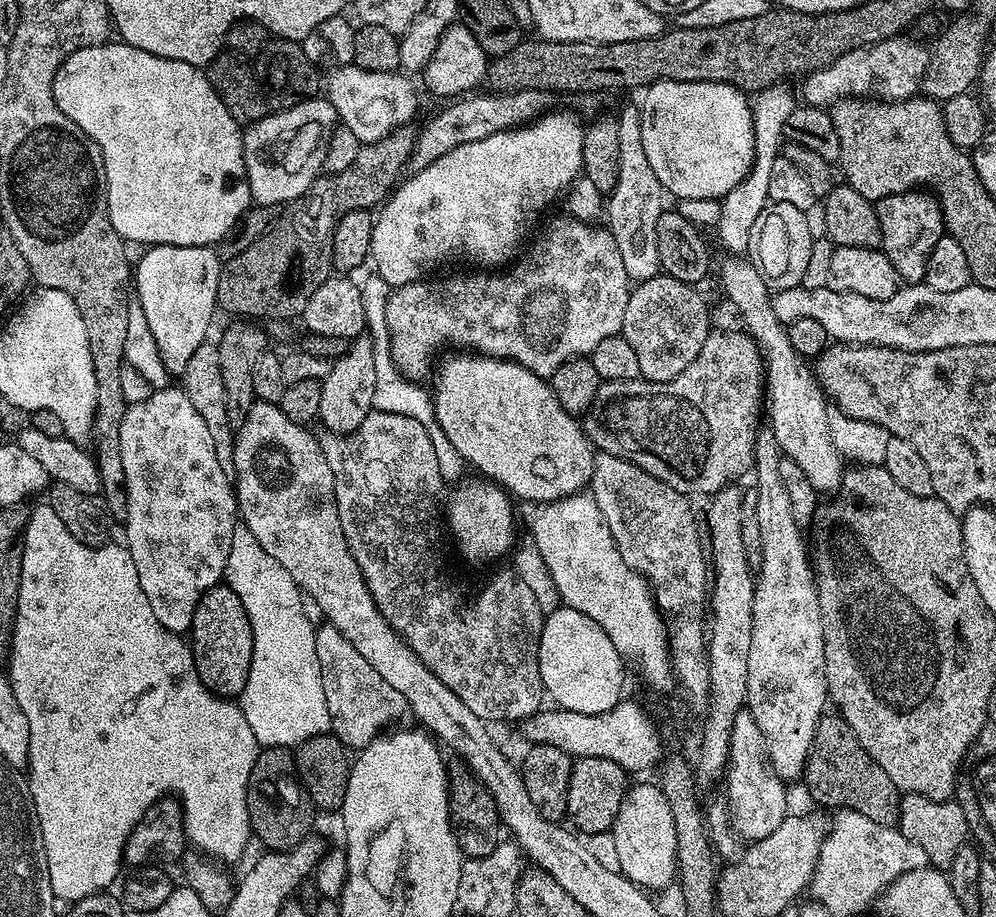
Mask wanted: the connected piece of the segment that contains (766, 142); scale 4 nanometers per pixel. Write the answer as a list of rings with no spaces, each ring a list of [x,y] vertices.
[[[781,82],[778,84],[772,84],[768,88],[764,88],[763,91],[757,93],[755,100],[753,101],[752,117],[754,118],[754,144],[755,144],[755,157],[752,160],[751,170],[748,172],[746,178],[742,180],[734,188],[730,190],[728,195],[721,199],[721,214],[718,224],[715,226],[715,233],[718,232],[718,238],[721,244],[730,252],[734,254],[740,254],[736,256],[745,255],[749,246],[749,234],[753,229],[754,221],[758,218],[758,214],[764,212],[770,202],[769,188],[770,177],[772,173],[772,167],[776,159],[780,157],[781,146],[784,142],[784,137],[787,131],[787,125],[789,122],[790,114],[798,106],[798,102],[795,93],[788,88],[788,84]]]

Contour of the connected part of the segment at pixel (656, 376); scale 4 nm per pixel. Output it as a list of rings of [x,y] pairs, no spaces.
[[[663,274],[639,281],[631,289],[621,333],[638,358],[643,379],[665,384],[678,378],[698,358],[698,350],[702,350],[702,342],[706,342],[710,331],[708,304],[700,297],[700,290]]]

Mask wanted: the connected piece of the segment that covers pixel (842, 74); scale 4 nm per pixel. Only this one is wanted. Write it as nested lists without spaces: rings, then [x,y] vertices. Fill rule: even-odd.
[[[898,35],[892,40],[850,50],[850,54],[842,54],[842,58],[830,62],[825,68],[807,73],[803,79],[804,85],[800,90],[798,88],[799,99],[809,108],[828,110],[840,100],[875,97],[876,88],[882,87],[884,80],[892,83],[896,94],[915,93],[918,82],[924,79],[926,60],[925,57],[920,57],[920,48],[914,41],[904,39],[908,38]]]

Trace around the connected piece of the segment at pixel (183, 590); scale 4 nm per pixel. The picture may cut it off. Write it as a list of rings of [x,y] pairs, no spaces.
[[[167,386],[148,394],[145,400],[137,404],[129,403],[125,407],[119,434],[122,470],[126,470],[124,485],[128,495],[128,515],[123,521],[122,540],[130,558],[134,558],[138,582],[142,582],[142,594],[150,598],[154,618],[158,618],[168,632],[184,634],[192,627],[194,610],[202,594],[225,579],[230,542],[234,542],[234,530],[238,523],[236,489],[226,471],[225,461],[218,458],[216,443],[214,438],[210,438],[210,426],[206,426],[202,414],[194,410],[194,402],[190,402],[183,387]]]

